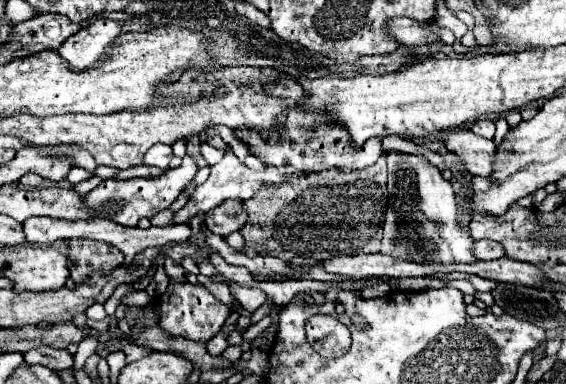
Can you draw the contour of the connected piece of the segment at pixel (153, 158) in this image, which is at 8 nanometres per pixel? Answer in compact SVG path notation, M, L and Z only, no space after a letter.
M157 143L157 145L153 145L147 153L145 153L145 163L147 165L155 165L155 167L159 167L159 169L169 169L169 161L171 161L171 157L173 157L173 151L171 151L171 145L161 145L161 143Z

